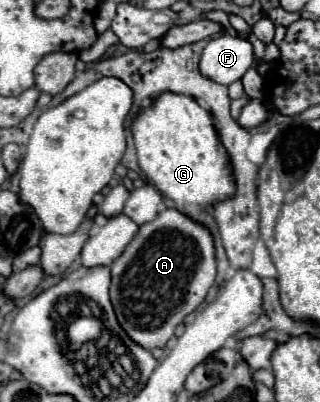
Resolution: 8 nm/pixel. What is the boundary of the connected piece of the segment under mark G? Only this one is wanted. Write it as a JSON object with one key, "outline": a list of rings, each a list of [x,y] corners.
{"outline":[[[172,92],[158,94],[148,108],[138,112],[130,130],[138,152],[138,164],[146,180],[164,194],[168,208],[176,208],[184,214],[188,206],[206,208],[234,194],[228,154],[218,142],[212,116],[192,96]]]}

